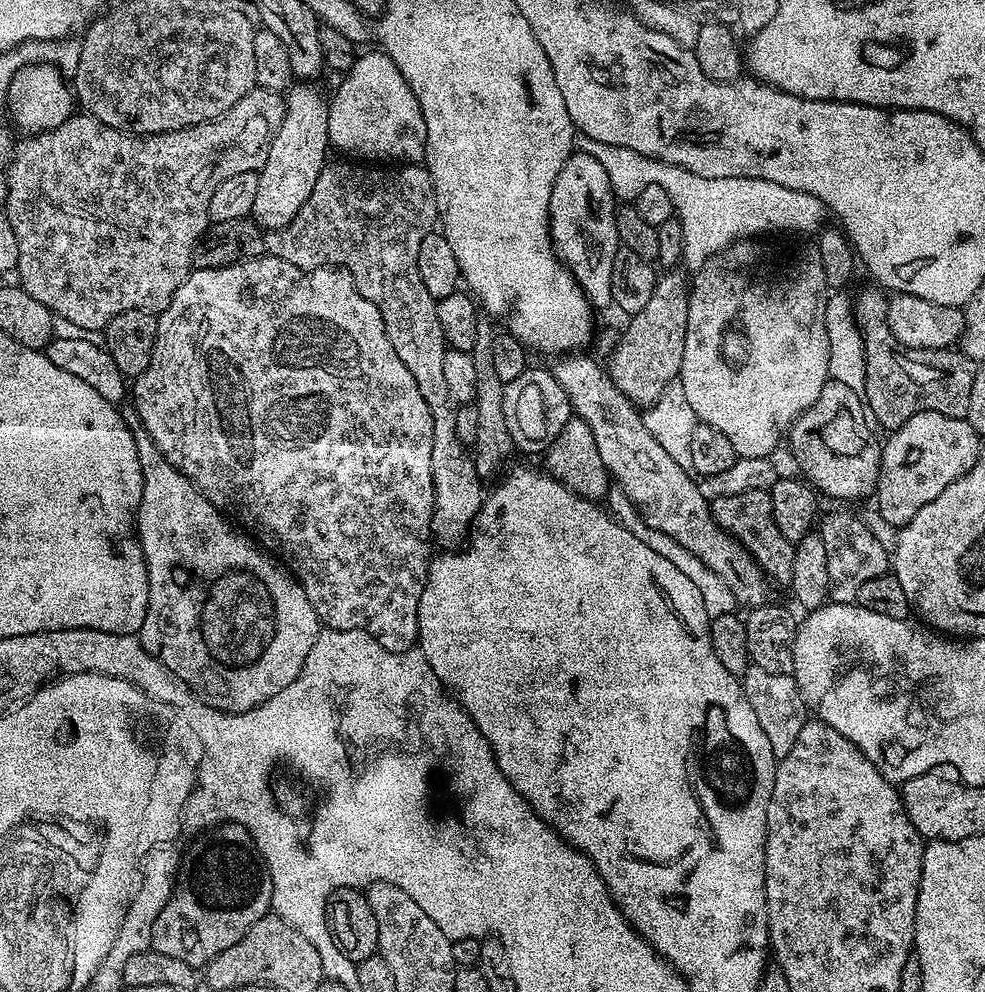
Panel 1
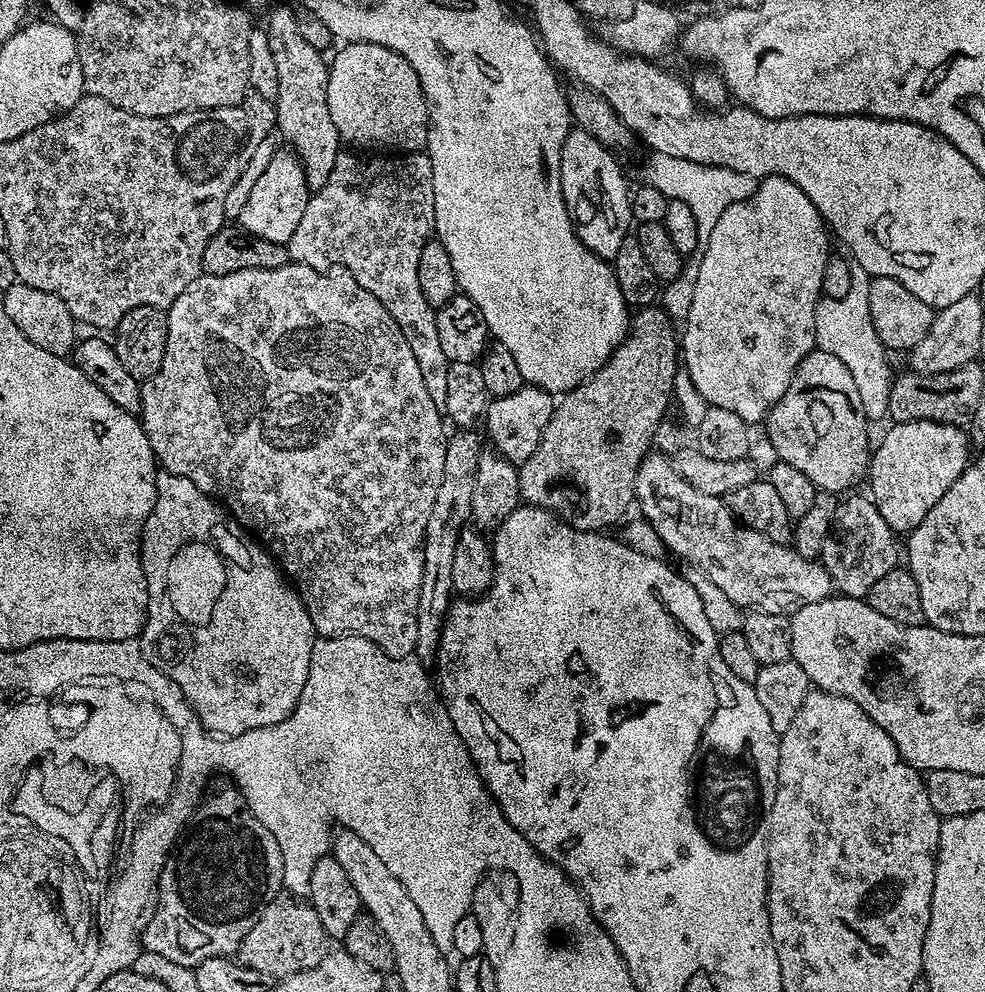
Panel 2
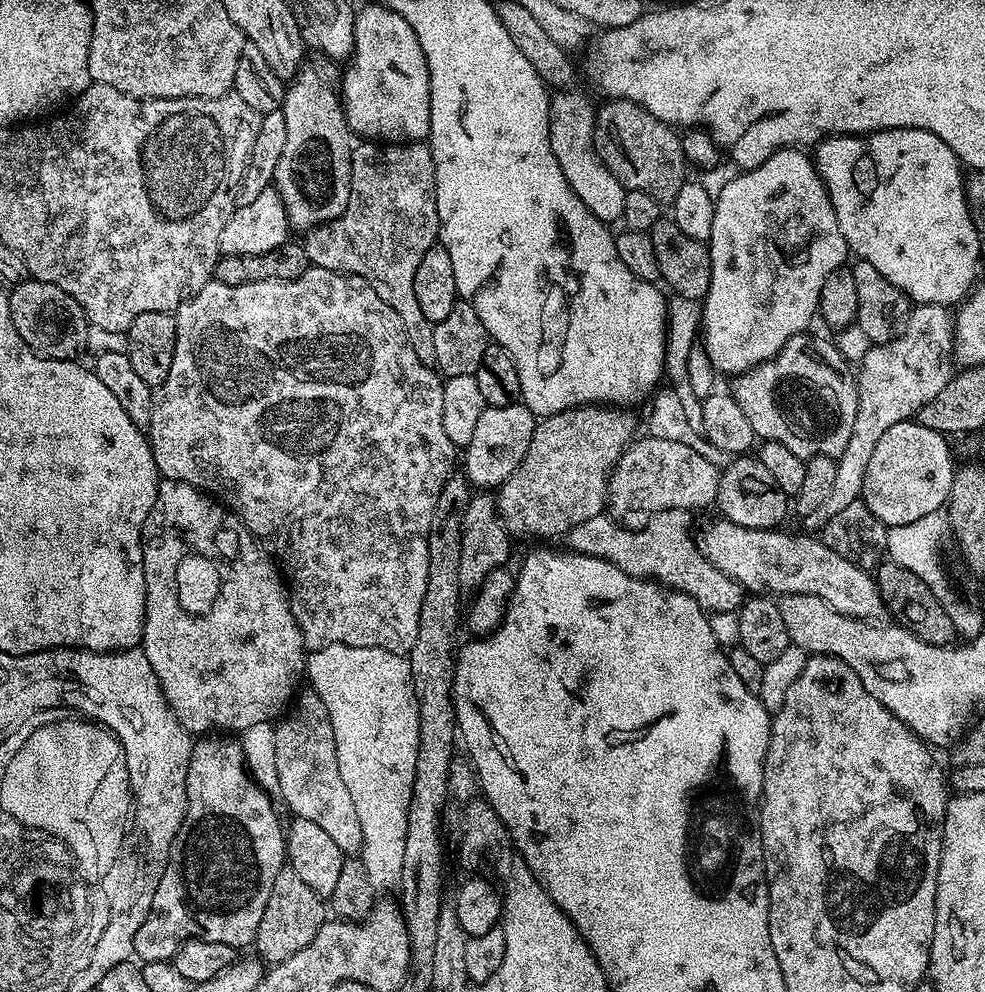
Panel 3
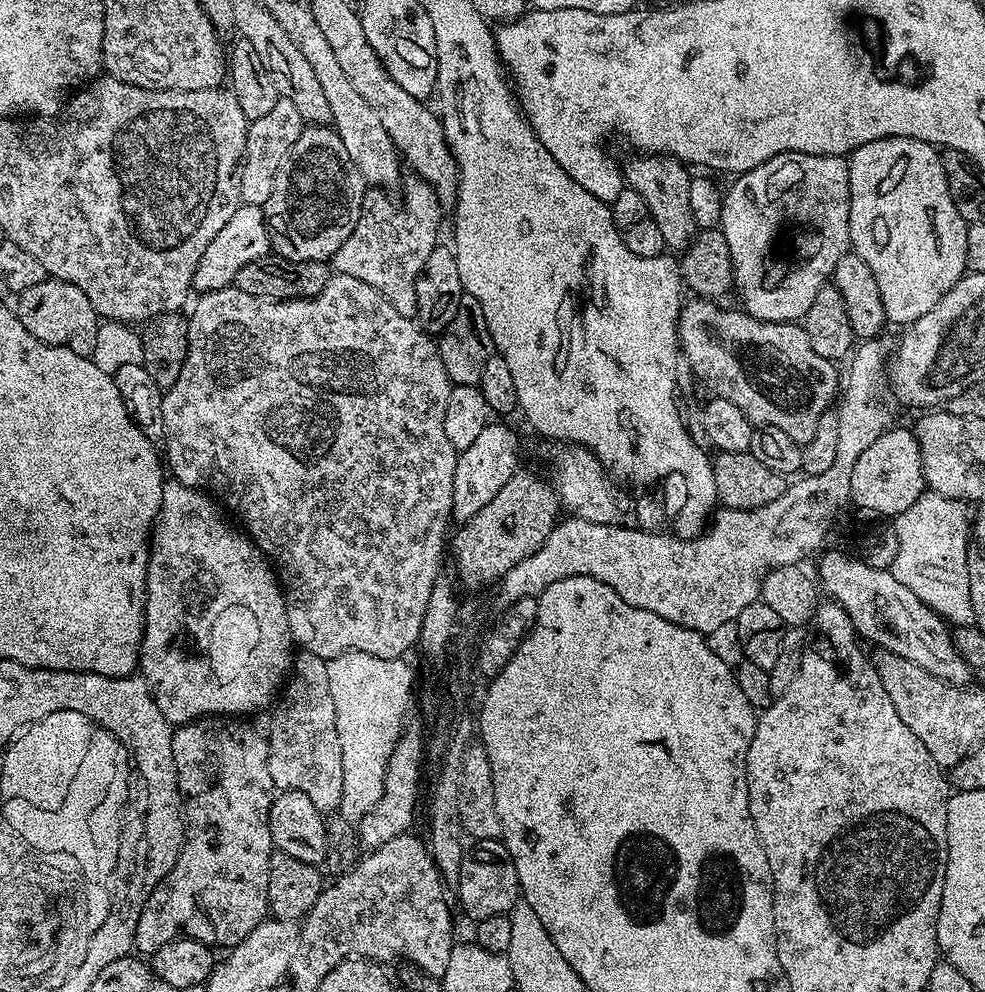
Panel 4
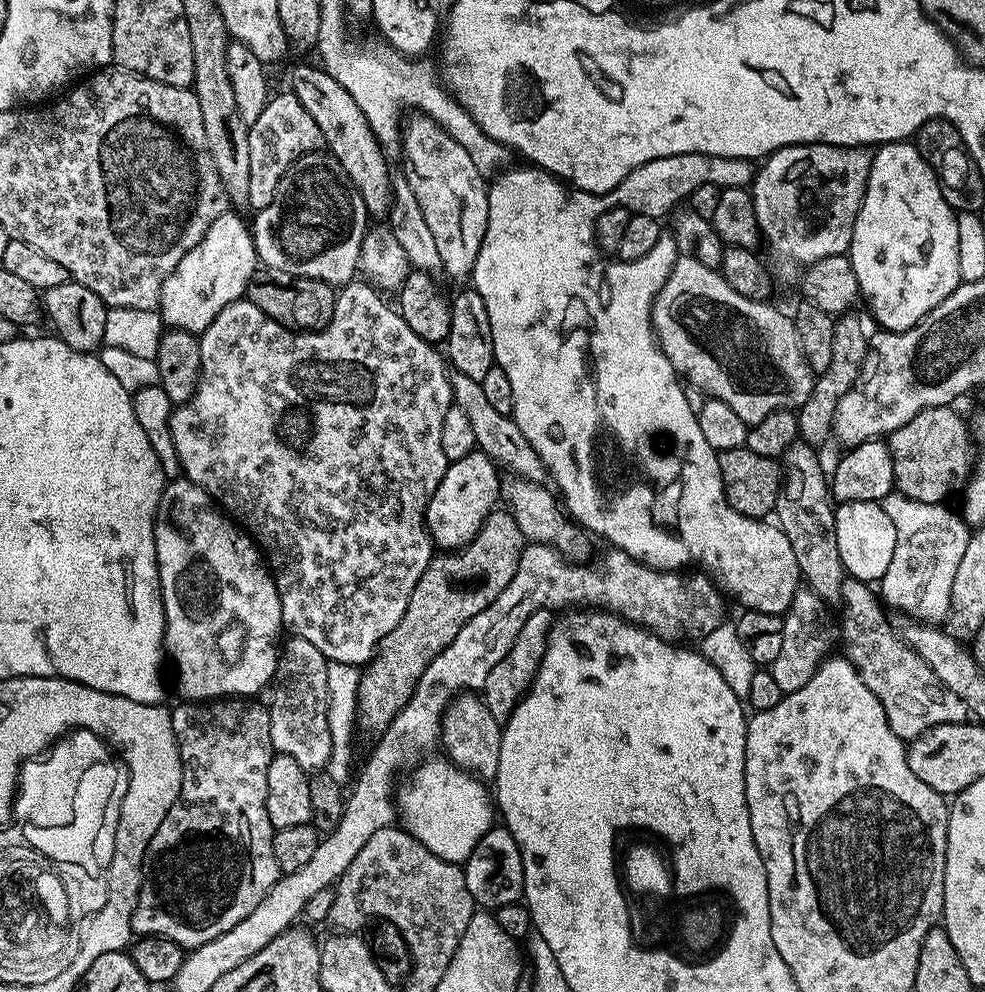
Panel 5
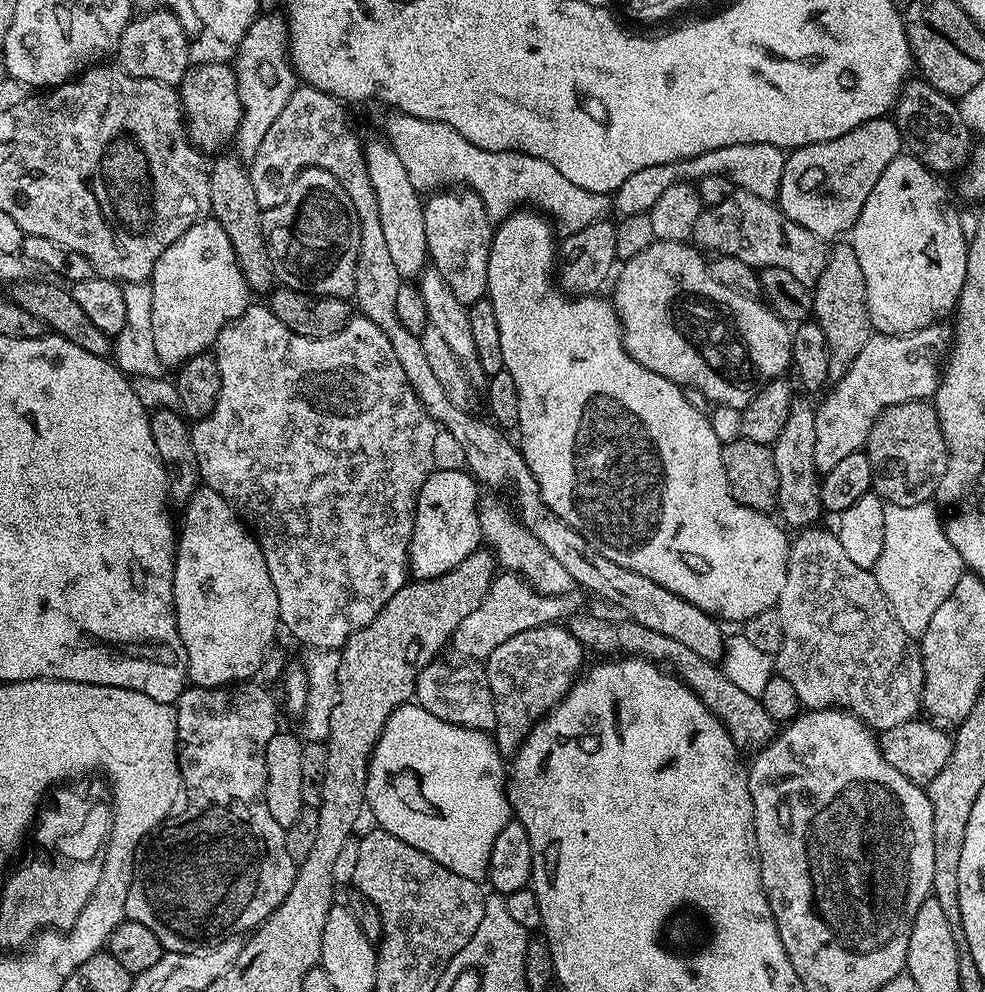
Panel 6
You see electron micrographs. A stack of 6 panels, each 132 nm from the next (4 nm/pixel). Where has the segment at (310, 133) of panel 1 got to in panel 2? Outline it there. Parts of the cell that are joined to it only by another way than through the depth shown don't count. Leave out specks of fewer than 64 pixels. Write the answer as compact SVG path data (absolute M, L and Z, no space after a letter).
M278 150L274 158L270 158L270 163L258 178L258 182L254 182L254 186L250 189L246 206L242 206L242 214L238 218L239 227L249 236L287 244L290 238L294 238L298 222L302 222L302 213L306 210L309 195L310 189L300 159L291 150L285 152Z

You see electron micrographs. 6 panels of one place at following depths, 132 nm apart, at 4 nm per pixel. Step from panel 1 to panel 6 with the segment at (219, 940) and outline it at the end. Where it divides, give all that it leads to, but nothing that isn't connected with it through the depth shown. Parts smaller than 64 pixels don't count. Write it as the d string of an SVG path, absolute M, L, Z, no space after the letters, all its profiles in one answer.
M237 682L226 684L223 688L197 688L185 687L184 693L177 698L174 705L176 710L176 742L180 758L180 779L182 781L183 804L179 810L153 828L140 843L136 851L136 865L134 878L130 882L130 894L126 894L124 914L127 919L142 922L149 930L154 930L158 942L165 952L194 952L197 948L215 945L216 941L223 940L225 936L246 934L255 930L264 923L264 919L284 901L286 894L290 894L290 886L296 877L297 861L286 854L286 838L284 829L274 822L270 815L270 806L266 806L266 746L270 738L278 730L276 724L276 700L257 682Z

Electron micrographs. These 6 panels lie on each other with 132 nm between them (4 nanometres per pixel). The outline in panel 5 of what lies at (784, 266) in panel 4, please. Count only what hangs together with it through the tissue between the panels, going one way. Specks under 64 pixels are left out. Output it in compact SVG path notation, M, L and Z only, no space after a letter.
M795 144L780 148L759 165L750 185L756 224L763 243L792 264L807 266L822 258L842 256L852 245L854 222L866 194L873 153L867 147L851 148L833 144Z

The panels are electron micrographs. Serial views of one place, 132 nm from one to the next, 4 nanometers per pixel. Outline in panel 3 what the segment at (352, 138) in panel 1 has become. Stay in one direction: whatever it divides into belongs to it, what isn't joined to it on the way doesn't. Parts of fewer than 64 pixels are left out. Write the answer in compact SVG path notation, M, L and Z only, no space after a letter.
M383 3L368 4L356 12L354 42L354 59L342 72L342 103L349 128L368 142L427 141L430 74L426 54L422 54L422 46L418 46L418 38L414 30L410 30L410 24L397 12L385 8Z

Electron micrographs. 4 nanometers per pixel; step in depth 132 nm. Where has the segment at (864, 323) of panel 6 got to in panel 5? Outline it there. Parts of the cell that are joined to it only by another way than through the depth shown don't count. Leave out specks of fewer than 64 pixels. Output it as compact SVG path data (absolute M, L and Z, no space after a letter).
M845 314L836 320L830 366L826 366L826 370L816 376L816 385L812 387L810 398L806 398L806 402L798 410L796 421L800 427L799 439L803 443L821 446L820 444L833 439L832 427L834 414L838 410L838 402L842 402L846 390L856 385L856 379L860 377L869 347L869 333L864 333L864 324L856 317L856 314Z

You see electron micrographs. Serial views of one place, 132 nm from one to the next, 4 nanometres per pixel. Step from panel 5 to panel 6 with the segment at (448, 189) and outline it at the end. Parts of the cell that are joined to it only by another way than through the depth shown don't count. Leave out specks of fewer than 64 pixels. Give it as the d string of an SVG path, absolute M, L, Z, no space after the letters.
M436 190L431 193L432 197L424 200L424 225L426 226L426 246L430 257L431 267L438 270L438 274L442 274L442 278L446 278L446 282L450 282L450 290L454 290L454 298L458 298L458 302L462 302L465 306L473 304L476 300L485 299L488 291L488 259L490 258L490 246L492 245L492 234L494 224L490 217L486 214L486 206L482 206L482 198L478 198L478 194L471 190Z

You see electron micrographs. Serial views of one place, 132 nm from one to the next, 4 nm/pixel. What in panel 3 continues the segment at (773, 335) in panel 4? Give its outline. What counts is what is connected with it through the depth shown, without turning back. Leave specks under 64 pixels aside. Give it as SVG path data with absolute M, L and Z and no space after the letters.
M801 334L790 338L790 342L786 342L786 346L772 360L760 364L756 368L751 368L749 372L741 372L739 376L731 381L730 394L738 402L738 406L742 406L742 414L746 414L750 426L756 431L757 437L761 441L769 440L770 442L782 442L782 446L786 446L793 454L798 454L798 458L802 458L805 462L813 460L815 456L831 456L838 458L846 450L846 446L850 442L850 438L856 433L854 430L854 422L858 414L858 390L856 389L857 377L854 375L854 368L848 360L844 358L838 351L837 345L830 339L823 340L820 336L812 336L813 334Z

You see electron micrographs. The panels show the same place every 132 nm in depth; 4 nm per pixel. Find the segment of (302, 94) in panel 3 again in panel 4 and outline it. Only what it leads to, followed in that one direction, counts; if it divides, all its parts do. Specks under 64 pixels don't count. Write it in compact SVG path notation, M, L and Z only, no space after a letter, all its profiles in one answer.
M305 126L292 152L274 178L272 193L264 209L271 251L283 260L331 261L338 246L354 234L366 185L358 166L350 162L342 138L331 126Z

